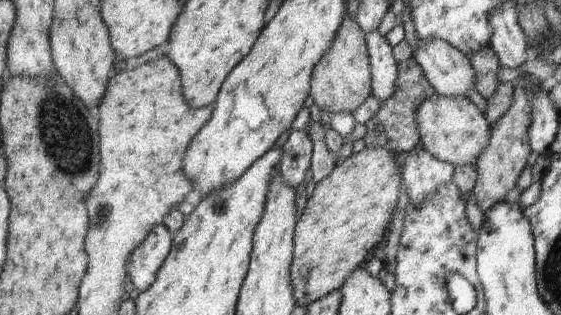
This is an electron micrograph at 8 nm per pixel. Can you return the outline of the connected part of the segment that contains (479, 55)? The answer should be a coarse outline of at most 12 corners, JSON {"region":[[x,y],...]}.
{"region":[[487,45],[467,58],[474,88],[487,100],[501,84],[500,62]]}

